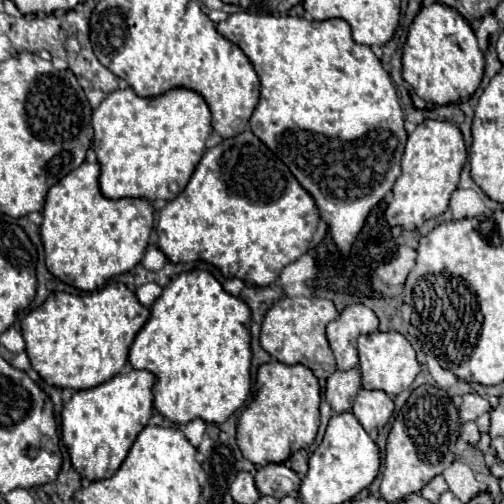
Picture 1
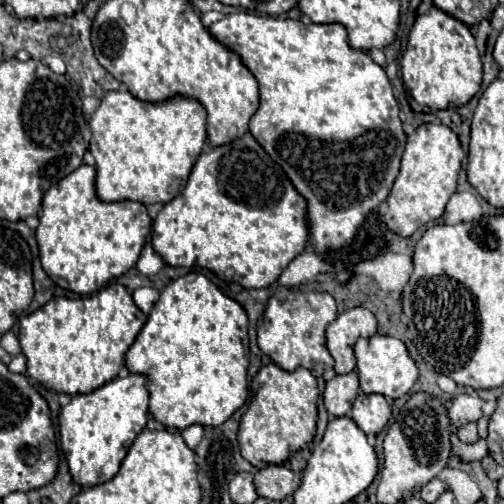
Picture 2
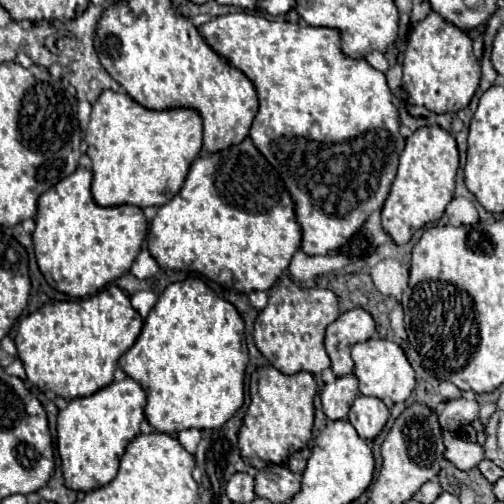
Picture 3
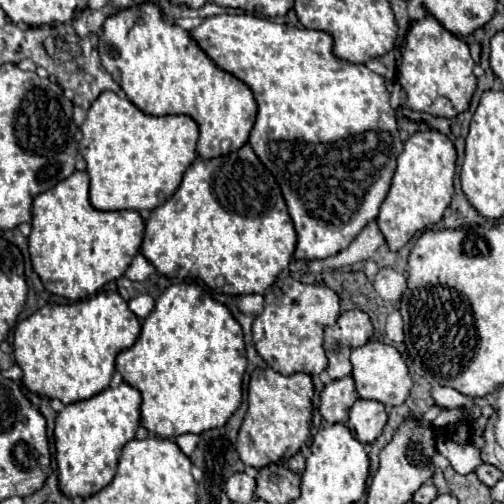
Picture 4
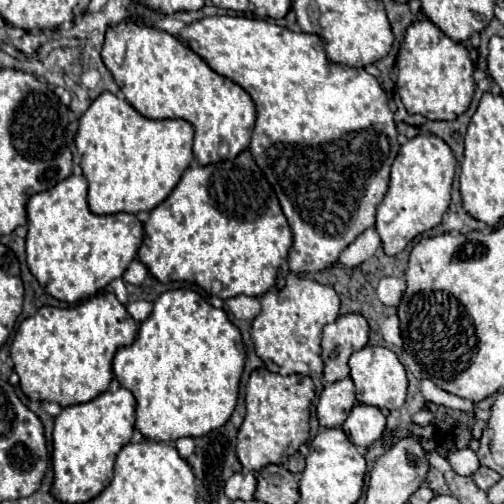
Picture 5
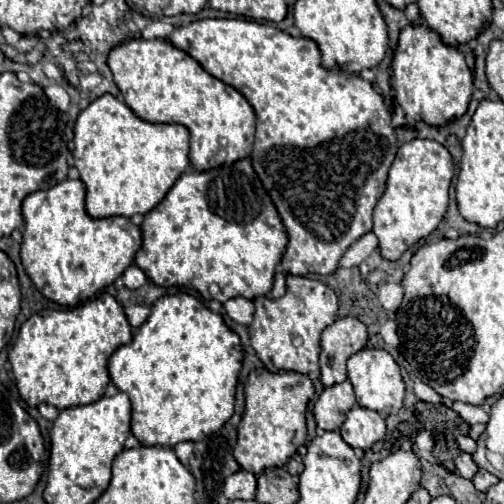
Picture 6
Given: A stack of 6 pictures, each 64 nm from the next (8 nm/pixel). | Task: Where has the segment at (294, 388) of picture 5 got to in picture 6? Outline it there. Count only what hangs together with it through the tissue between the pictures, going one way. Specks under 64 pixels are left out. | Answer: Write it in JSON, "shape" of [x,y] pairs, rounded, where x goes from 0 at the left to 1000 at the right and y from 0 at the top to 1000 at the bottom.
{"shape":[[[528,730],[500,734],[484,766],[488,813],[472,845],[472,881],[464,909],[480,933],[512,940],[524,929],[563,925],[575,905],[587,901],[591,885],[607,877],[607,813],[623,786],[619,754],[607,742],[560,738],[544,742]]]}

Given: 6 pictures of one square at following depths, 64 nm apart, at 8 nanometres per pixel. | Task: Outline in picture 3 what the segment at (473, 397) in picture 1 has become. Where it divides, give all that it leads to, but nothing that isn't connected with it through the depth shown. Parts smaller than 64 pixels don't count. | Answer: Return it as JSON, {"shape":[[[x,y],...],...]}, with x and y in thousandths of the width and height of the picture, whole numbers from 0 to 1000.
{"shape":[[[925,790],[893,794],[873,821],[873,845],[881,853],[905,853],[913,845],[937,841],[940,833],[948,833],[948,813],[952,802],[944,794],[925,794]]]}

